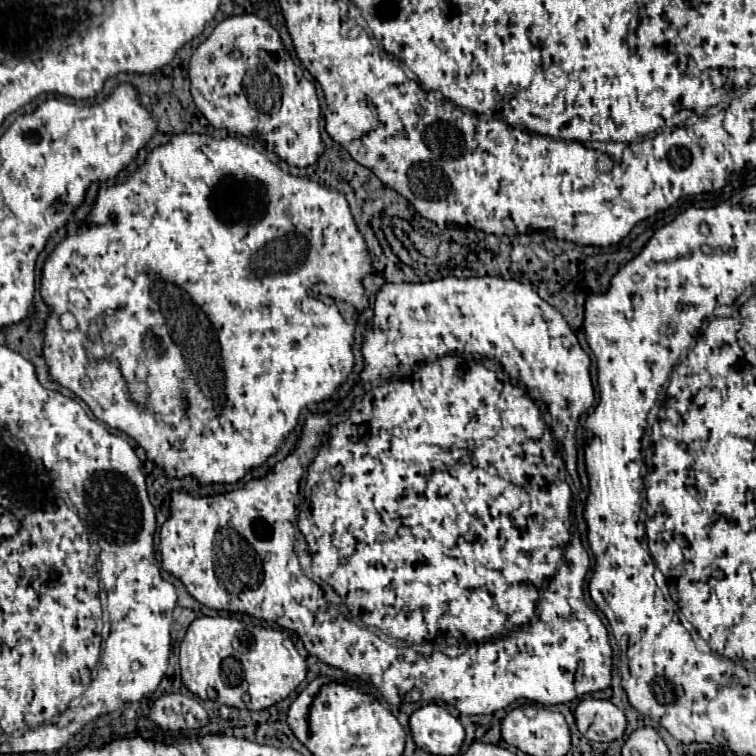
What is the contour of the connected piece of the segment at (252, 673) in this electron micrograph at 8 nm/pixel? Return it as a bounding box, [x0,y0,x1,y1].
[181,617,307,711]

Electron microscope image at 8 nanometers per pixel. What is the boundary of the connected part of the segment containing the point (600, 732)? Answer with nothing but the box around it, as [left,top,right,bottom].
[575,699,627,741]

